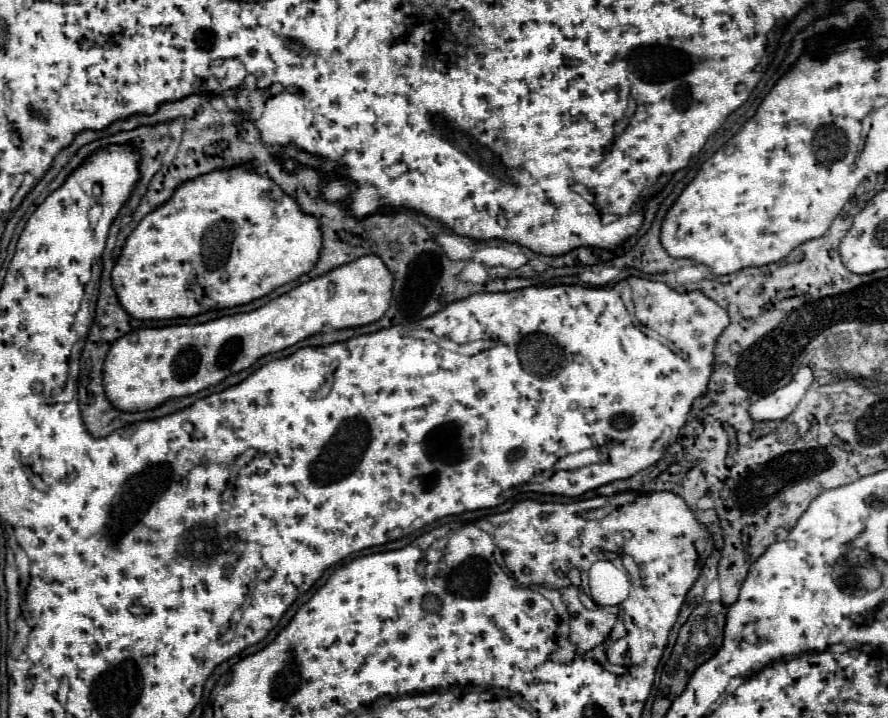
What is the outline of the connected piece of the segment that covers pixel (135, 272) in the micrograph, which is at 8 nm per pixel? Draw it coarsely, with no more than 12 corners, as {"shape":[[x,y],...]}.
{"shape":[[207,172],[127,238],[133,318],[241,306],[311,272],[323,232],[273,180]]}

